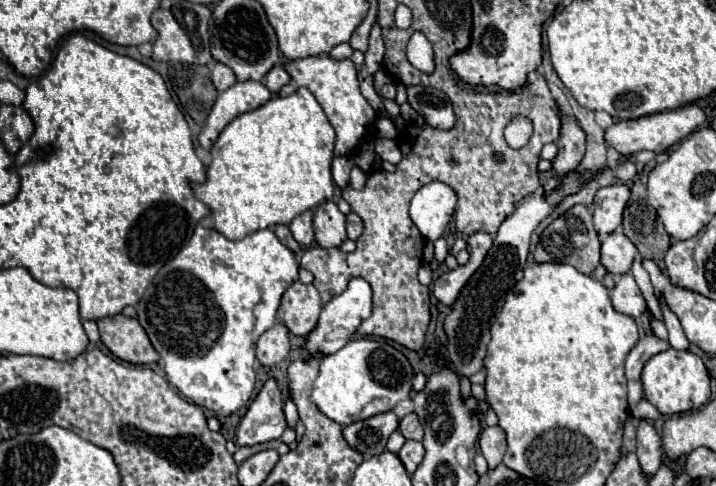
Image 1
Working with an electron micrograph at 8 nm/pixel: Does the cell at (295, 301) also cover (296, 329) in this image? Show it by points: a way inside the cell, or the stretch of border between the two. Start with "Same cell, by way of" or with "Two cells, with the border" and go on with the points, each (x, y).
Same cell, by way of (297, 329)

